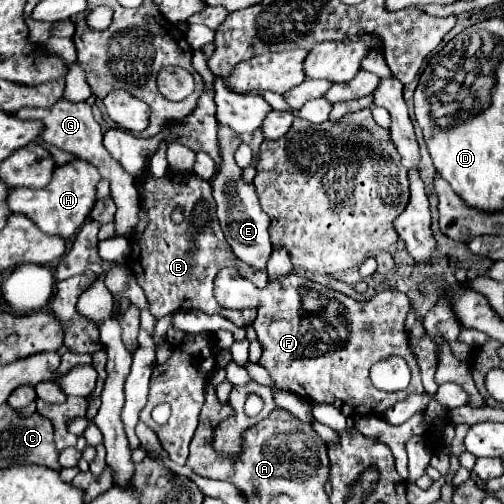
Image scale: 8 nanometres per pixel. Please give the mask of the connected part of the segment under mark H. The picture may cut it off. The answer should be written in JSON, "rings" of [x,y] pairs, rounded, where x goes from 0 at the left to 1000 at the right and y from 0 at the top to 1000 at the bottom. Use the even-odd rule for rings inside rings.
{"rings":[[[137,321],[113,333],[113,341],[105,341],[101,361],[73,377],[73,373],[26,373],[14,389],[14,409],[22,421],[30,425],[46,425],[58,437],[65,437],[73,444],[73,452],[89,464],[101,468],[121,468],[121,472],[137,472],[145,468],[161,444],[169,440],[169,433],[177,429],[185,405],[188,405],[188,369],[200,357],[192,333],[177,321]]]}

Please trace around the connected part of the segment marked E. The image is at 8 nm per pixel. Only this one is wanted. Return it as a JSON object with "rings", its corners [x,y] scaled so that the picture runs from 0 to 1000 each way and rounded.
{"rings":[[[435,250],[435,286],[438,286],[438,310],[442,325],[435,345],[427,345],[419,369],[423,369],[423,393],[431,401],[431,429],[438,440],[438,452],[446,460],[446,472],[454,488],[462,492],[466,508],[482,516],[486,524],[498,524],[510,536],[530,532],[530,516],[538,508],[538,476],[534,476],[534,429],[518,417],[514,393],[502,365],[486,365],[478,357],[478,333],[462,317],[462,302],[478,286],[474,266],[466,266],[450,250]]]}

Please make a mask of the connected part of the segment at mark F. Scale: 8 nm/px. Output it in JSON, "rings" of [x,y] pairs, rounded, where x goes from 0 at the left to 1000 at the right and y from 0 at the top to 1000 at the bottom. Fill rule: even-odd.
{"rings":[[[462,528],[442,532],[427,552],[427,591],[442,611],[482,615],[502,611],[502,605],[510,611],[502,651],[522,683],[514,722],[542,742],[554,770],[577,774],[609,794],[617,790],[625,798],[661,802],[685,825],[700,825],[704,817],[720,813],[728,821],[760,821],[760,813],[800,794],[808,782],[839,778],[827,714],[815,702],[812,671],[800,655],[800,639],[812,619],[812,591],[804,583],[764,575],[732,599],[708,599],[621,556],[593,552],[589,544],[577,544],[554,560],[534,560],[534,567],[518,579],[510,575],[514,571],[490,552],[478,552]],[[772,706],[800,710],[815,730],[812,774],[760,778],[736,762],[732,730]],[[708,778],[732,778],[740,798],[712,798]],[[696,790],[708,790],[708,798],[696,802]]]}

